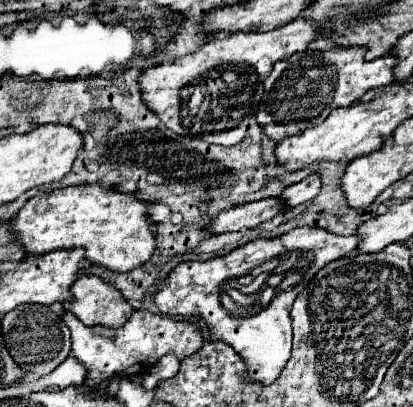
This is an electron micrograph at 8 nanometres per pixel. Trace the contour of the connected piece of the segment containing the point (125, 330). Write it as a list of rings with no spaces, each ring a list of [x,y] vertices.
[[[63,309],[61,315],[65,325],[71,329],[71,353],[81,365],[85,365],[87,379],[95,383],[111,377],[141,375],[147,373],[163,355],[173,353],[183,359],[203,347],[203,333],[195,323],[159,317],[143,309],[133,311],[131,319],[123,327],[87,327],[67,309]]]

